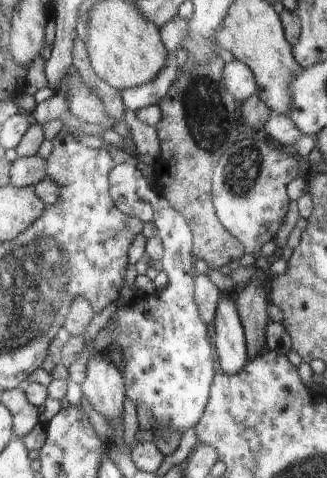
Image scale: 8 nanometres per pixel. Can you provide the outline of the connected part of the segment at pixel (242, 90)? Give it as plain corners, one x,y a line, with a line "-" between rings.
227,57
222,77
225,90
228,90
239,104
257,95
254,74
246,64

